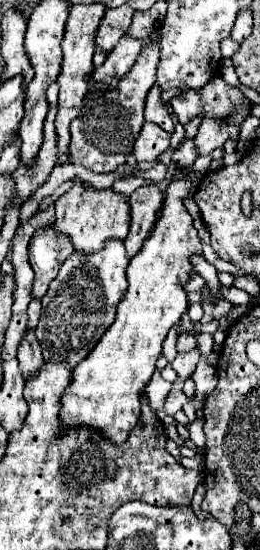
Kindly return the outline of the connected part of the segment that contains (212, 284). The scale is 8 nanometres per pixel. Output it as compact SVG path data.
M194 255L194 267L196 267L196 273L200 273L206 279L206 287L210 289L210 295L214 299L212 303L216 305L218 299L222 297L222 289L220 289L220 281L218 281L218 271L202 255Z

